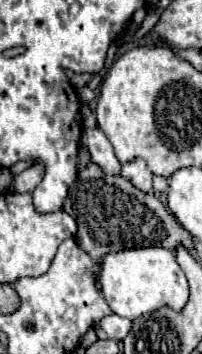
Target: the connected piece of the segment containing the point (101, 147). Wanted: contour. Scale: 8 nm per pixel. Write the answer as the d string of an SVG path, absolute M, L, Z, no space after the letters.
M90 128L90 130L86 130L86 134L82 136L82 142L80 142L80 144L90 150L92 162L98 164L104 174L110 174L110 176L120 174L120 168L122 168L122 166L120 166L116 154L114 154L112 144L108 142L108 138L102 134L100 128Z

